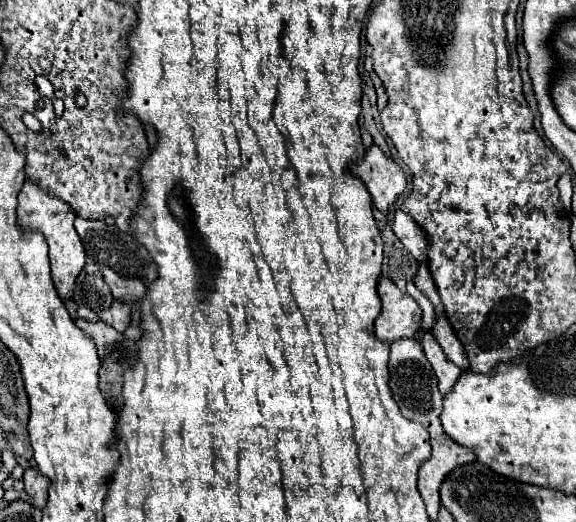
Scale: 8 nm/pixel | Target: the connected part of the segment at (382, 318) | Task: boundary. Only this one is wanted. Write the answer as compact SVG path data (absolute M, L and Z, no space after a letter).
M387 277L379 279L377 293L381 297L381 313L375 319L375 335L385 343L413 337L421 329L421 309L415 299Z

